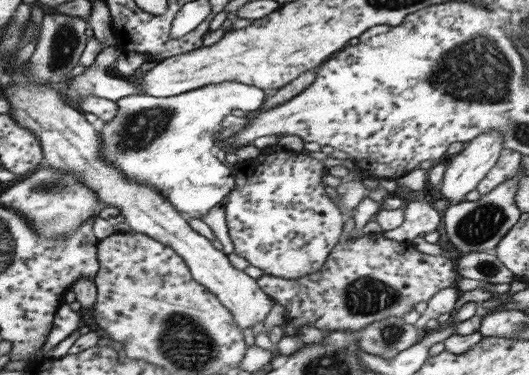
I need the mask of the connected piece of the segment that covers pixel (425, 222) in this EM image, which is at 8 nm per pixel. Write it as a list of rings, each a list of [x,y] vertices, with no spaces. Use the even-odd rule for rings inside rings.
[[[426,200],[409,201],[403,209],[403,222],[397,228],[384,231],[381,235],[397,243],[411,243],[417,235],[435,230],[439,219],[439,213]]]

